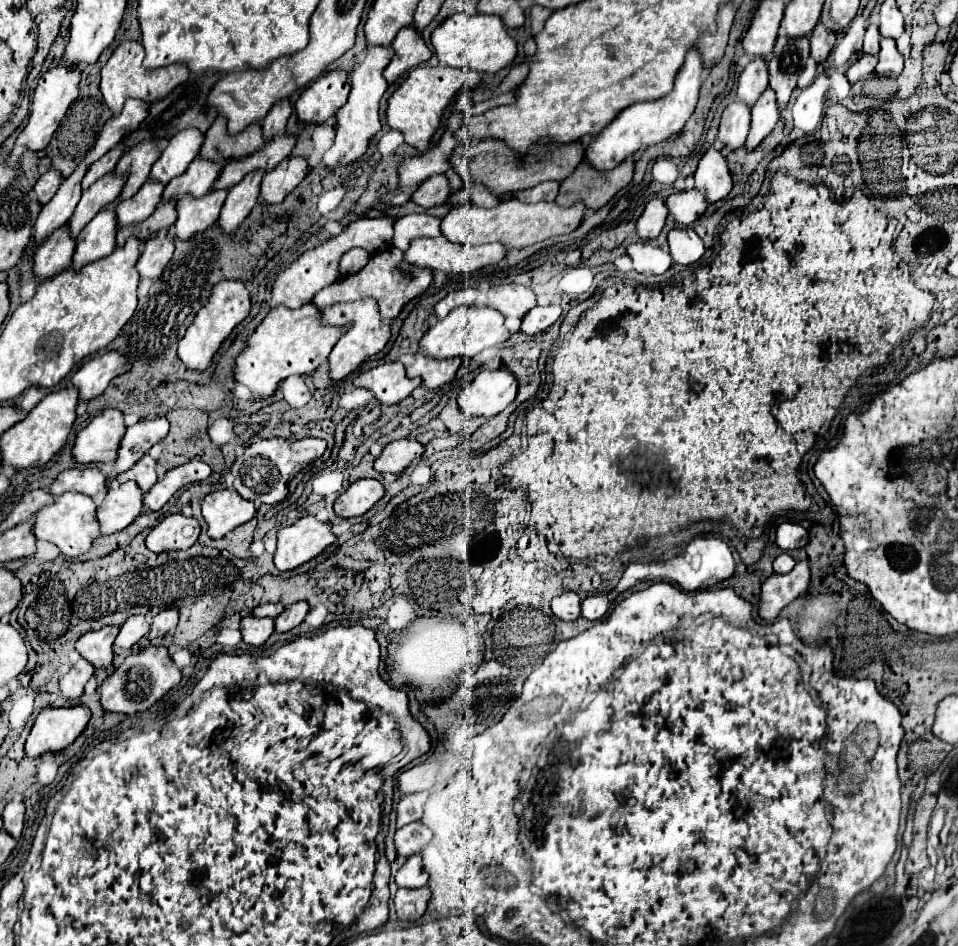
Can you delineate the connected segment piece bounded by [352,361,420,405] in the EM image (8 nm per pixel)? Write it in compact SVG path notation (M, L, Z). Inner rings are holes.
M400 361L378 365L370 371L360 373L354 381L354 387L362 387L374 393L378 403L396 405L404 401L418 385L418 379L408 379L404 365Z

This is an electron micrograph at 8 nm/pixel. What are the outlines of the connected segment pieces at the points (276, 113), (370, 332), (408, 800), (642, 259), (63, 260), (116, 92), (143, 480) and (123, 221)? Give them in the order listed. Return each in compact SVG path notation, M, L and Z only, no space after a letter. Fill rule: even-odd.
M288 99L278 101L278 103L274 105L274 109L270 109L268 117L264 117L264 121L262 121L264 141L270 141L270 139L274 139L278 133L284 133L286 121L288 121L290 113L292 113L292 107L290 107Z
M364 299L364 301L354 301L354 303L344 303L344 305L332 305L326 307L322 311L322 319L326 325L346 325L352 321L350 333L344 333L340 337L340 341L334 347L334 359L330 359L330 377L332 381L340 381L344 377L348 377L358 365L362 365L368 357L376 355L378 351L382 351L382 347L388 343L390 339L390 325L380 317L376 303L372 299Z
M428 791L404 795L400 799L400 803L398 803L398 827L404 827L404 825L414 823L414 821L420 821L422 813L424 813L426 799L428 799Z
M640 241L628 245L628 255L634 261L634 269L644 275L662 275L674 265L668 251Z
M62 225L48 237L44 245L38 247L32 267L34 275L40 281L52 279L54 275L68 269L68 265L72 263L72 253L74 253L74 241L70 239L66 225Z
M124 41L120 47L112 53L108 63L102 67L102 81L100 81L100 91L104 97L104 103L110 107L112 115L120 115L126 99L140 99L144 103L156 103L162 101L176 89L180 83L188 79L188 69L186 65L168 65L160 67L156 71L148 71L142 67L142 57L144 57L144 47L136 41Z
M144 455L130 471L122 473L116 477L118 483L126 483L126 481L136 481L140 485L142 491L148 491L156 481L158 481L158 475L156 475L156 461L150 457L150 455Z
M148 181L134 197L122 201L120 205L116 205L116 227L126 227L126 225L136 225L146 221L154 209L156 209L156 201L160 201L160 193L162 193L164 185Z

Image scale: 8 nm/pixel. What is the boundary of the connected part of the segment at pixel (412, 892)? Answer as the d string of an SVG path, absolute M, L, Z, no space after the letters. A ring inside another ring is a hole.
M428 887L398 889L396 897L394 897L398 919L402 919L402 921L418 921L426 911L428 899L430 899L430 889Z

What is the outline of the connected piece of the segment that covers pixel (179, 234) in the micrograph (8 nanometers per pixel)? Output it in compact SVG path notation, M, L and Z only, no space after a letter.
M220 189L208 193L206 197L200 197L200 201L192 201L192 197L182 197L180 201L176 201L178 219L174 225L174 239L188 241L192 235L214 225L220 217L226 193L228 191Z

